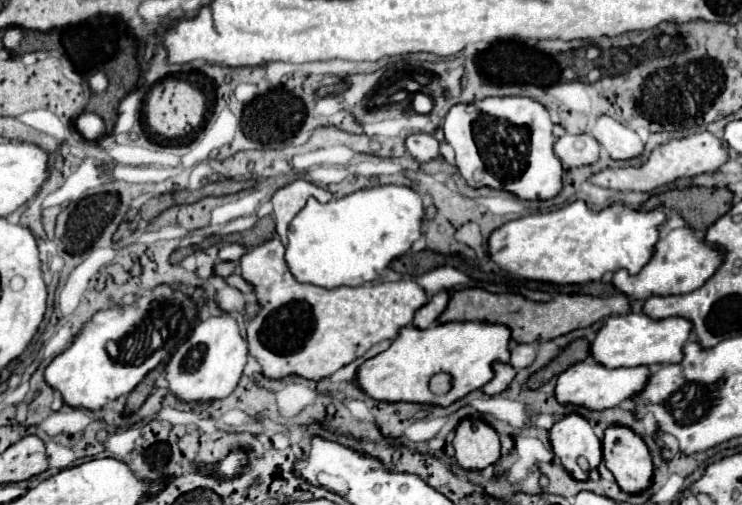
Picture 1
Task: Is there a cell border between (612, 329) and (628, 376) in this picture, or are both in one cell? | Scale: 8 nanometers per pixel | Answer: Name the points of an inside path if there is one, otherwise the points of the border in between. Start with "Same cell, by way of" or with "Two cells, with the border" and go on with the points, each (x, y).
Two cells, with the border (589, 356), (596, 363), (599, 363), (600, 365), (604, 365), (604, 367), (609, 368), (639, 366), (649, 366), (651, 368)

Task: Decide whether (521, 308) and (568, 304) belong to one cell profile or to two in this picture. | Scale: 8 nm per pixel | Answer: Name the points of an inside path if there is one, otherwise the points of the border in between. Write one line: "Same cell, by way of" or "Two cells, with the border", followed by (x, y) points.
Same cell, by way of (559, 302)

